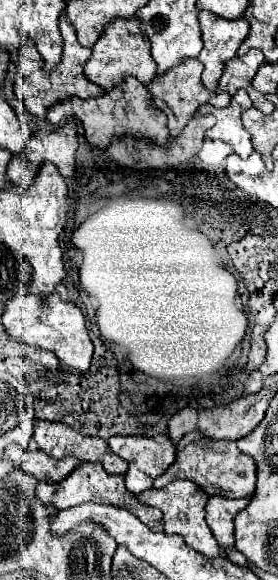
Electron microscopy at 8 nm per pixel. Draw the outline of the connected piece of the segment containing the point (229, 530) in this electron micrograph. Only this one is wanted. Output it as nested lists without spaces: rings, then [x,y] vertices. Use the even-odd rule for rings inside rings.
[[[222,496],[209,497],[207,503],[207,525],[211,527],[215,539],[225,545],[233,545],[233,519],[237,511],[243,511],[249,505],[251,497],[245,499],[228,499]]]

